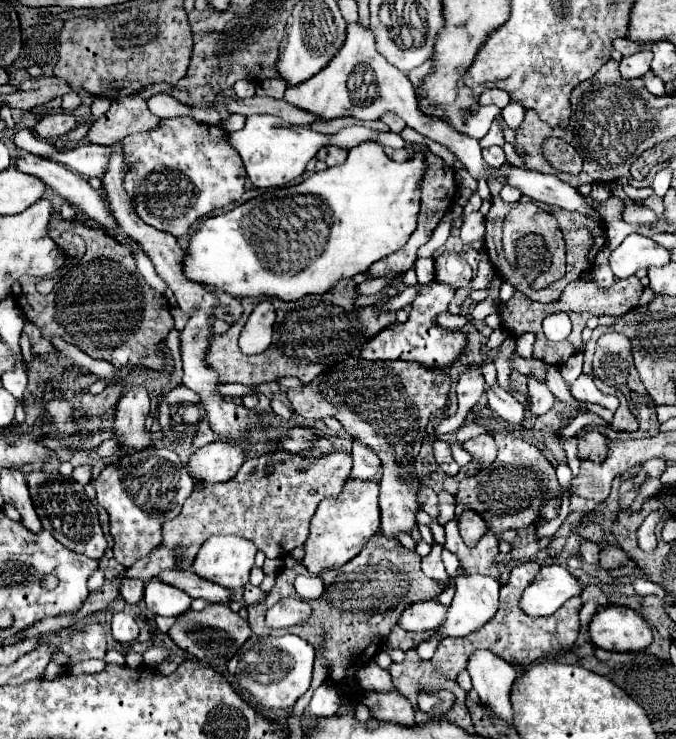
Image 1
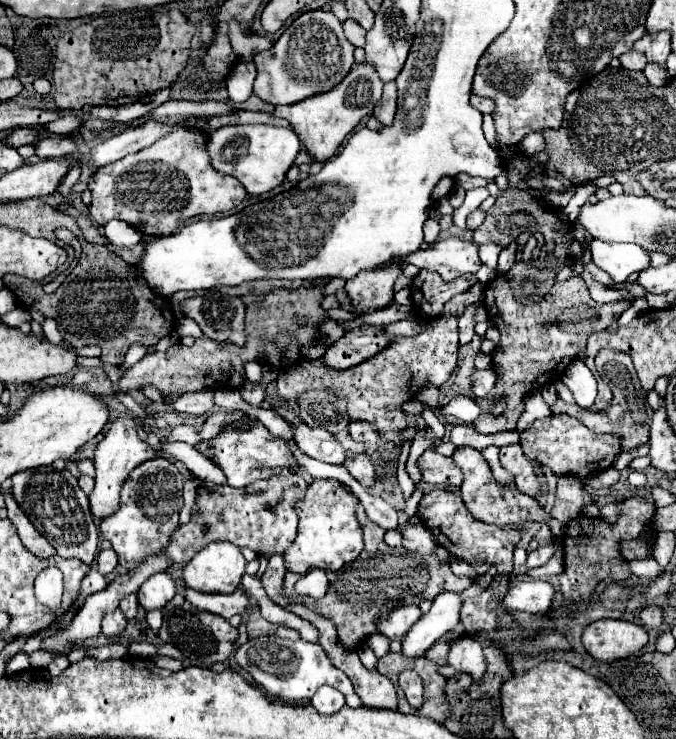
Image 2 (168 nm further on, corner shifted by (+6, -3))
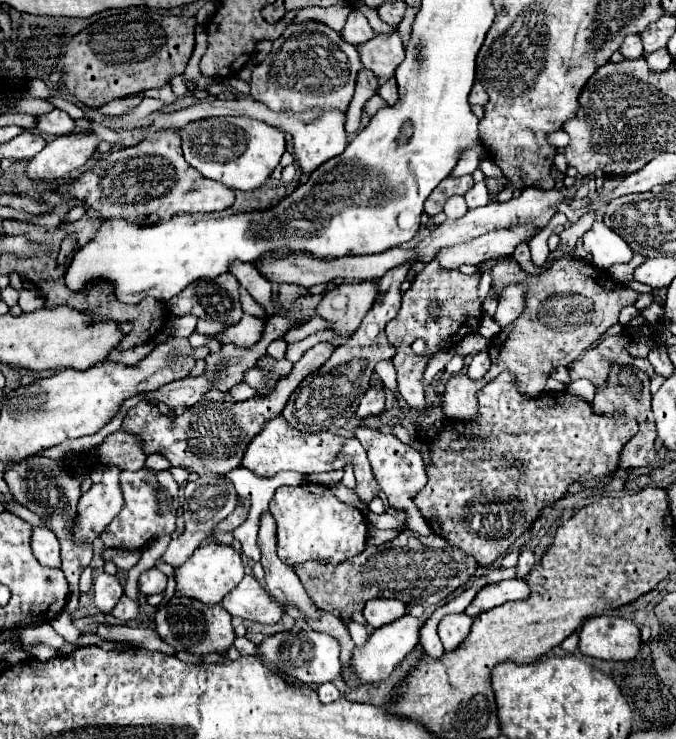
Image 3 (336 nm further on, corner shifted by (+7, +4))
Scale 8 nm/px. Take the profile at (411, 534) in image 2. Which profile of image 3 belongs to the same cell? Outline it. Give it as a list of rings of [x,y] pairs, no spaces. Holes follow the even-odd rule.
[[[370,513],[370,515],[366,515],[366,519],[376,529],[398,529],[400,527],[400,521],[396,517],[392,517],[392,515],[388,515],[388,513],[384,513],[384,515]]]

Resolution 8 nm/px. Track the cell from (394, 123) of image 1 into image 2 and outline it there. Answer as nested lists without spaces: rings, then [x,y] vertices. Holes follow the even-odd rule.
[[[387,82],[385,88],[383,88],[383,98],[377,102],[373,116],[383,126],[393,126],[395,106],[397,106],[397,86],[395,86],[395,82]]]

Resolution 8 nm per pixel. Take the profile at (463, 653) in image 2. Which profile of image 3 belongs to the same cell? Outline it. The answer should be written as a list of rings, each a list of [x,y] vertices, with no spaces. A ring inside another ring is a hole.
[[[452,613],[442,617],[438,625],[438,635],[442,639],[444,649],[446,651],[456,649],[470,633],[470,627],[472,627],[472,617],[466,617],[464,613]]]

